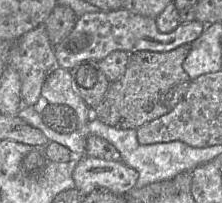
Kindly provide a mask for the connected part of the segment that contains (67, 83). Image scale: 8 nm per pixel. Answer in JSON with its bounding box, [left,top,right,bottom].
[41,66,92,129]

